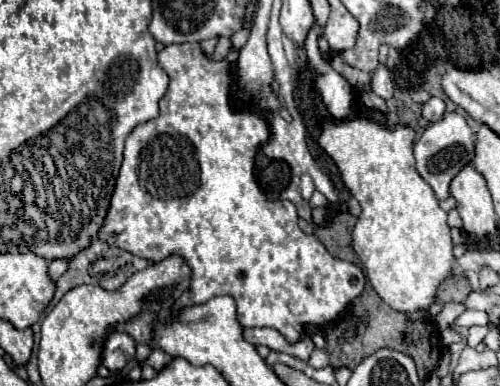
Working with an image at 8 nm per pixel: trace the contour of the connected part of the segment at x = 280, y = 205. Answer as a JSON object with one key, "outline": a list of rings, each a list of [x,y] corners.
{"outline":[[[198,43],[166,45],[158,53],[158,63],[170,77],[168,93],[160,101],[160,115],[156,119],[150,119],[150,121],[138,125],[126,137],[124,161],[122,161],[122,167],[120,167],[120,173],[118,173],[118,179],[116,179],[114,195],[110,199],[110,211],[106,213],[106,219],[104,219],[102,227],[98,229],[98,239],[102,239],[104,243],[110,243],[110,245],[116,245],[116,247],[120,247],[124,251],[130,251],[132,255],[138,255],[138,257],[142,257],[146,261],[152,261],[152,263],[160,263],[162,259],[166,259],[170,255],[182,255],[182,259],[186,259],[186,263],[188,263],[188,267],[192,271],[192,277],[190,277],[188,291],[184,291],[176,299],[176,303],[172,305],[172,311],[180,311],[182,307],[192,307],[192,305],[206,303],[206,301],[210,301],[212,297],[218,297],[218,295],[230,295],[236,301],[236,317],[238,317],[238,323],[242,327],[272,327],[272,329],[278,329],[288,343],[296,343],[306,333],[308,327],[320,327],[320,325],[332,321],[334,317],[338,317],[346,309],[346,305],[362,293],[366,277],[354,263],[332,257],[328,253],[328,249],[314,235],[306,235],[298,227],[298,213],[296,213],[296,207],[292,205],[292,202],[288,200],[268,201],[262,195],[262,191],[260,191],[260,187],[258,187],[258,183],[254,179],[254,155],[256,155],[256,149],[262,143],[266,143],[266,139],[270,137],[270,129],[268,129],[266,117],[258,109],[254,109],[254,111],[236,109],[232,105],[230,93],[232,93],[234,79],[232,79],[230,65],[226,61],[218,61],[218,63],[210,61],[202,53]]]}

